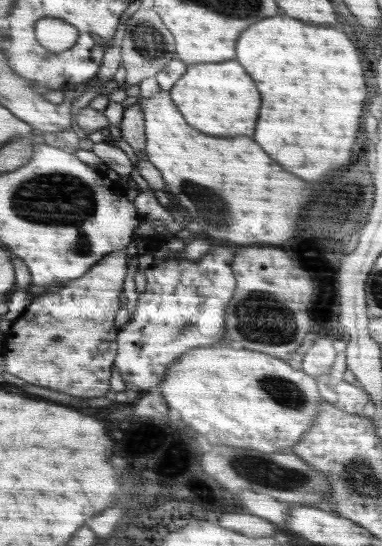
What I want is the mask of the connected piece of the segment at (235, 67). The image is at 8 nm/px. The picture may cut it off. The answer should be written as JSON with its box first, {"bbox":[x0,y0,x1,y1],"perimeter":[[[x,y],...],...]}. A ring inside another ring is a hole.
{"bbox":[169,59,261,135],"perimeter":[[[231,59],[227,63],[199,63],[187,66],[185,74],[169,91],[172,101],[179,103],[179,111],[187,115],[191,127],[209,135],[247,135],[255,131],[261,97],[255,89],[255,81],[243,71],[241,63]],[[175,97],[175,99],[173,99]]]}

